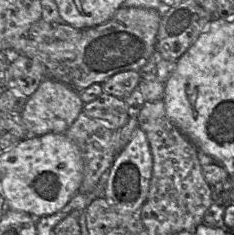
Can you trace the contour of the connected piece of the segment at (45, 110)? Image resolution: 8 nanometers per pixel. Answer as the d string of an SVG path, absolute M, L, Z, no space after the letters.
M44 78L21 112L30 135L64 133L83 112L77 91L59 81Z

